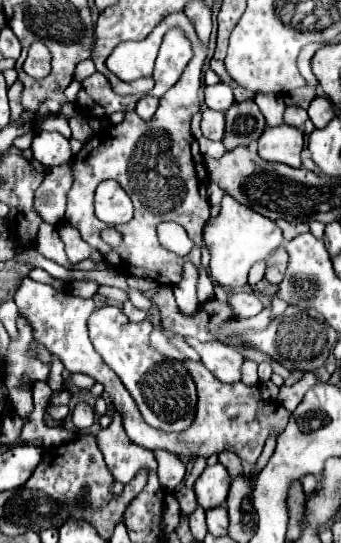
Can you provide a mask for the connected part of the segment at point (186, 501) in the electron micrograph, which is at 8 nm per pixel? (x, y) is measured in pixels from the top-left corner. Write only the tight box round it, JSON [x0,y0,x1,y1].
[172,487,196,516]

